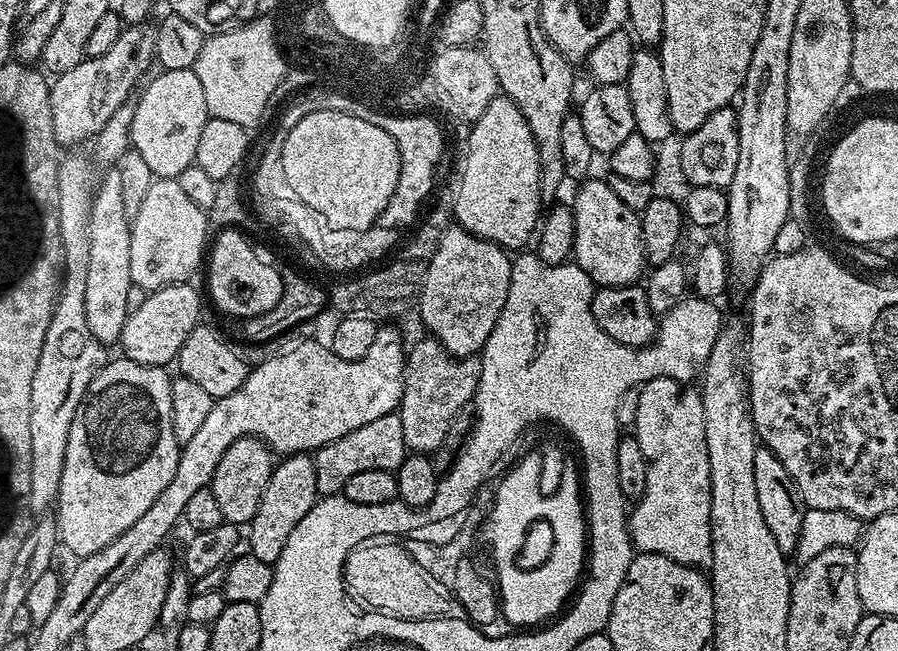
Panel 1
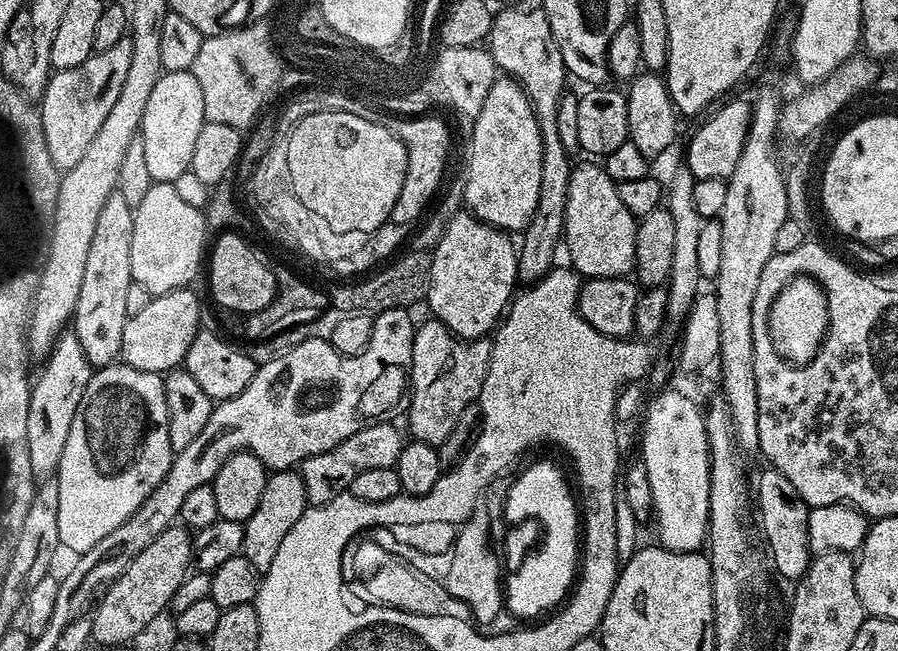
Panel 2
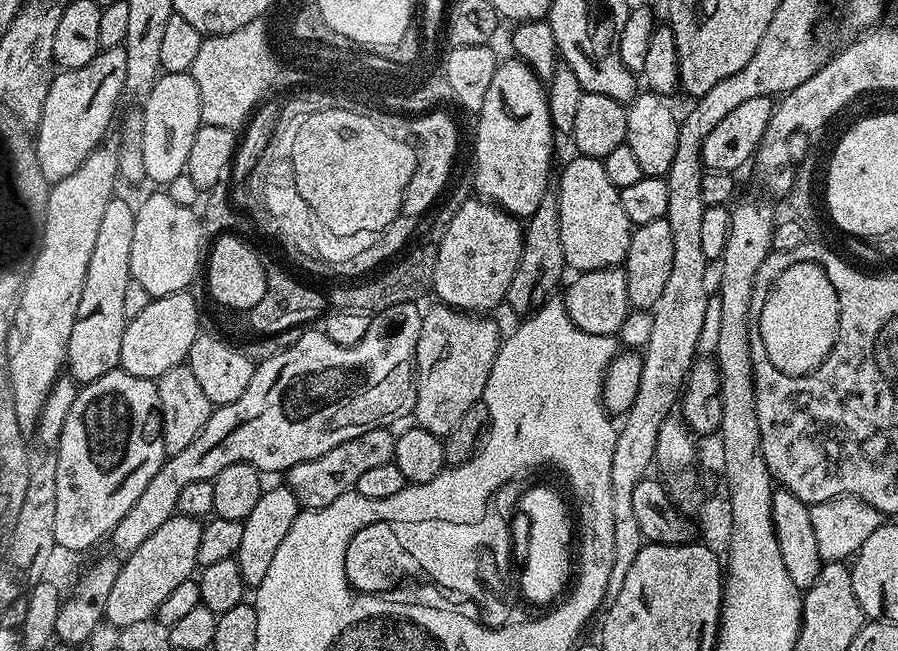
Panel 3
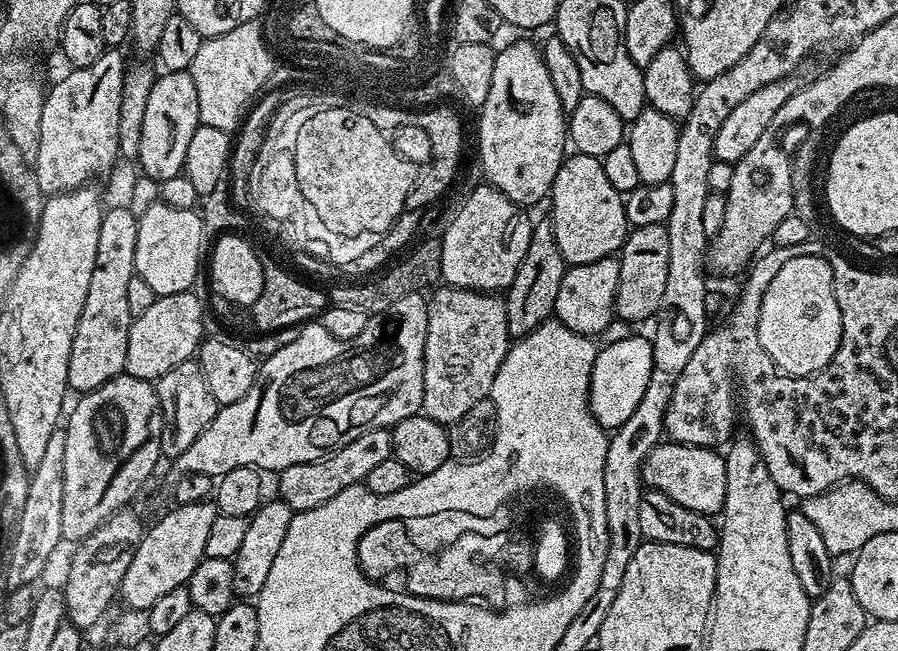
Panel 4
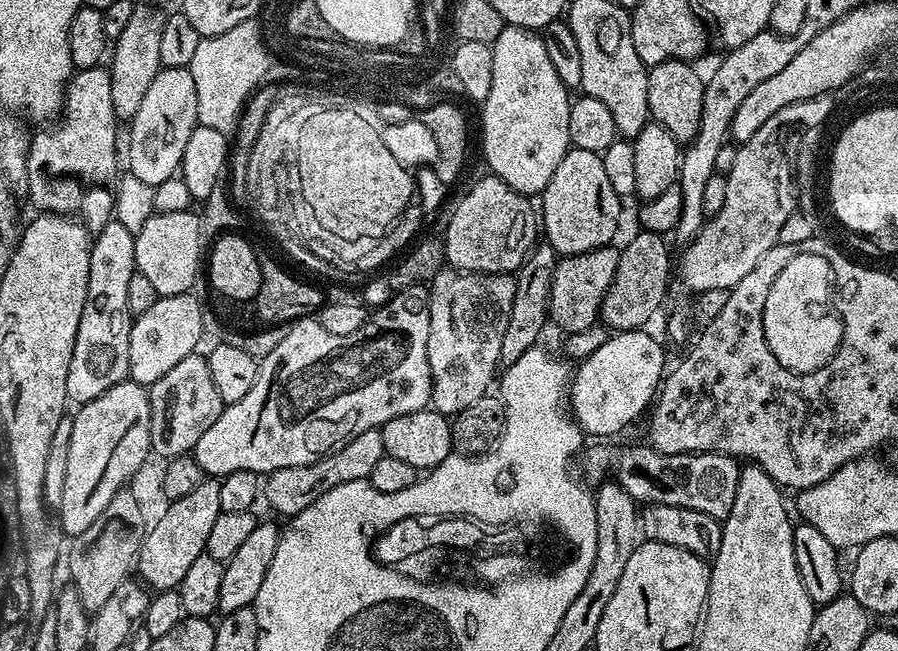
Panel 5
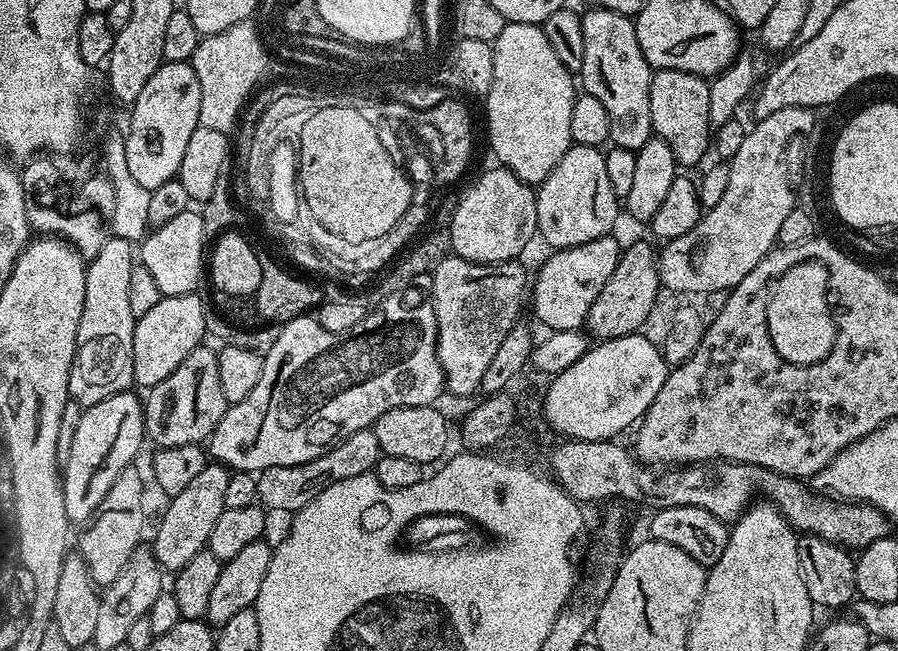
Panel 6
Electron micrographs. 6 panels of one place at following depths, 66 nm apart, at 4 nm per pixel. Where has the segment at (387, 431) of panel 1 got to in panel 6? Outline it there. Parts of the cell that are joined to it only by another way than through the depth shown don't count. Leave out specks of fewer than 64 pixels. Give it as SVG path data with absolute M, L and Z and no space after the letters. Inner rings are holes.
M363 428L310 462L302 462L298 466L274 466L259 473L256 495L265 509L273 508L276 512L295 514L302 506L306 506L306 502L322 494L326 486L334 486L334 482L342 482L342 478L358 478L358 474L372 472L381 455L378 438L372 433L371 428Z

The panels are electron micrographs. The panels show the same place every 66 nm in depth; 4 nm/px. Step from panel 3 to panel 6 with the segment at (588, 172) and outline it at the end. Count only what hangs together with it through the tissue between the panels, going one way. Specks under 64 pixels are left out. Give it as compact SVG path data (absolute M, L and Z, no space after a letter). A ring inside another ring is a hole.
M573 143L572 147L566 150L566 154L562 154L562 158L558 162L558 166L554 166L554 170L550 170L550 174L535 189L536 205L538 206L538 222L536 230L539 239L544 239L549 244L549 249L559 250L561 248L573 248L574 246L582 246L586 242L594 242L594 238L602 238L609 235L613 231L612 227L616 224L616 204L618 208L618 198L614 194L614 190L610 190L610 182L606 175L606 162L604 161L604 152L599 147L590 145L580 145Z

